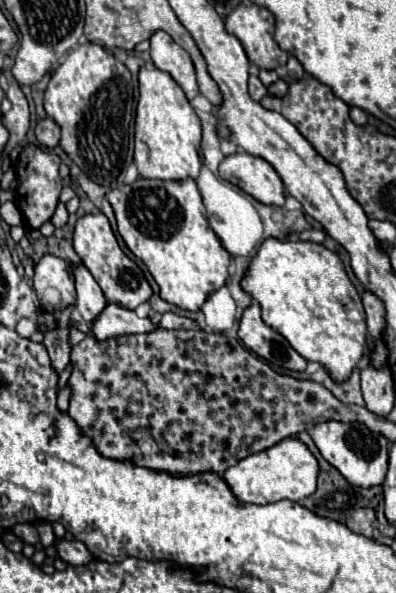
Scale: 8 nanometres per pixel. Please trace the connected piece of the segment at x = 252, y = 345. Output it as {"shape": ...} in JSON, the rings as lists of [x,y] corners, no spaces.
{"shape":[[[255,300],[243,312],[239,324],[239,338],[251,352],[265,358],[269,364],[293,372],[305,372],[307,368],[307,360],[293,346],[289,346],[289,342],[279,332],[275,332],[263,322],[261,308]]]}

